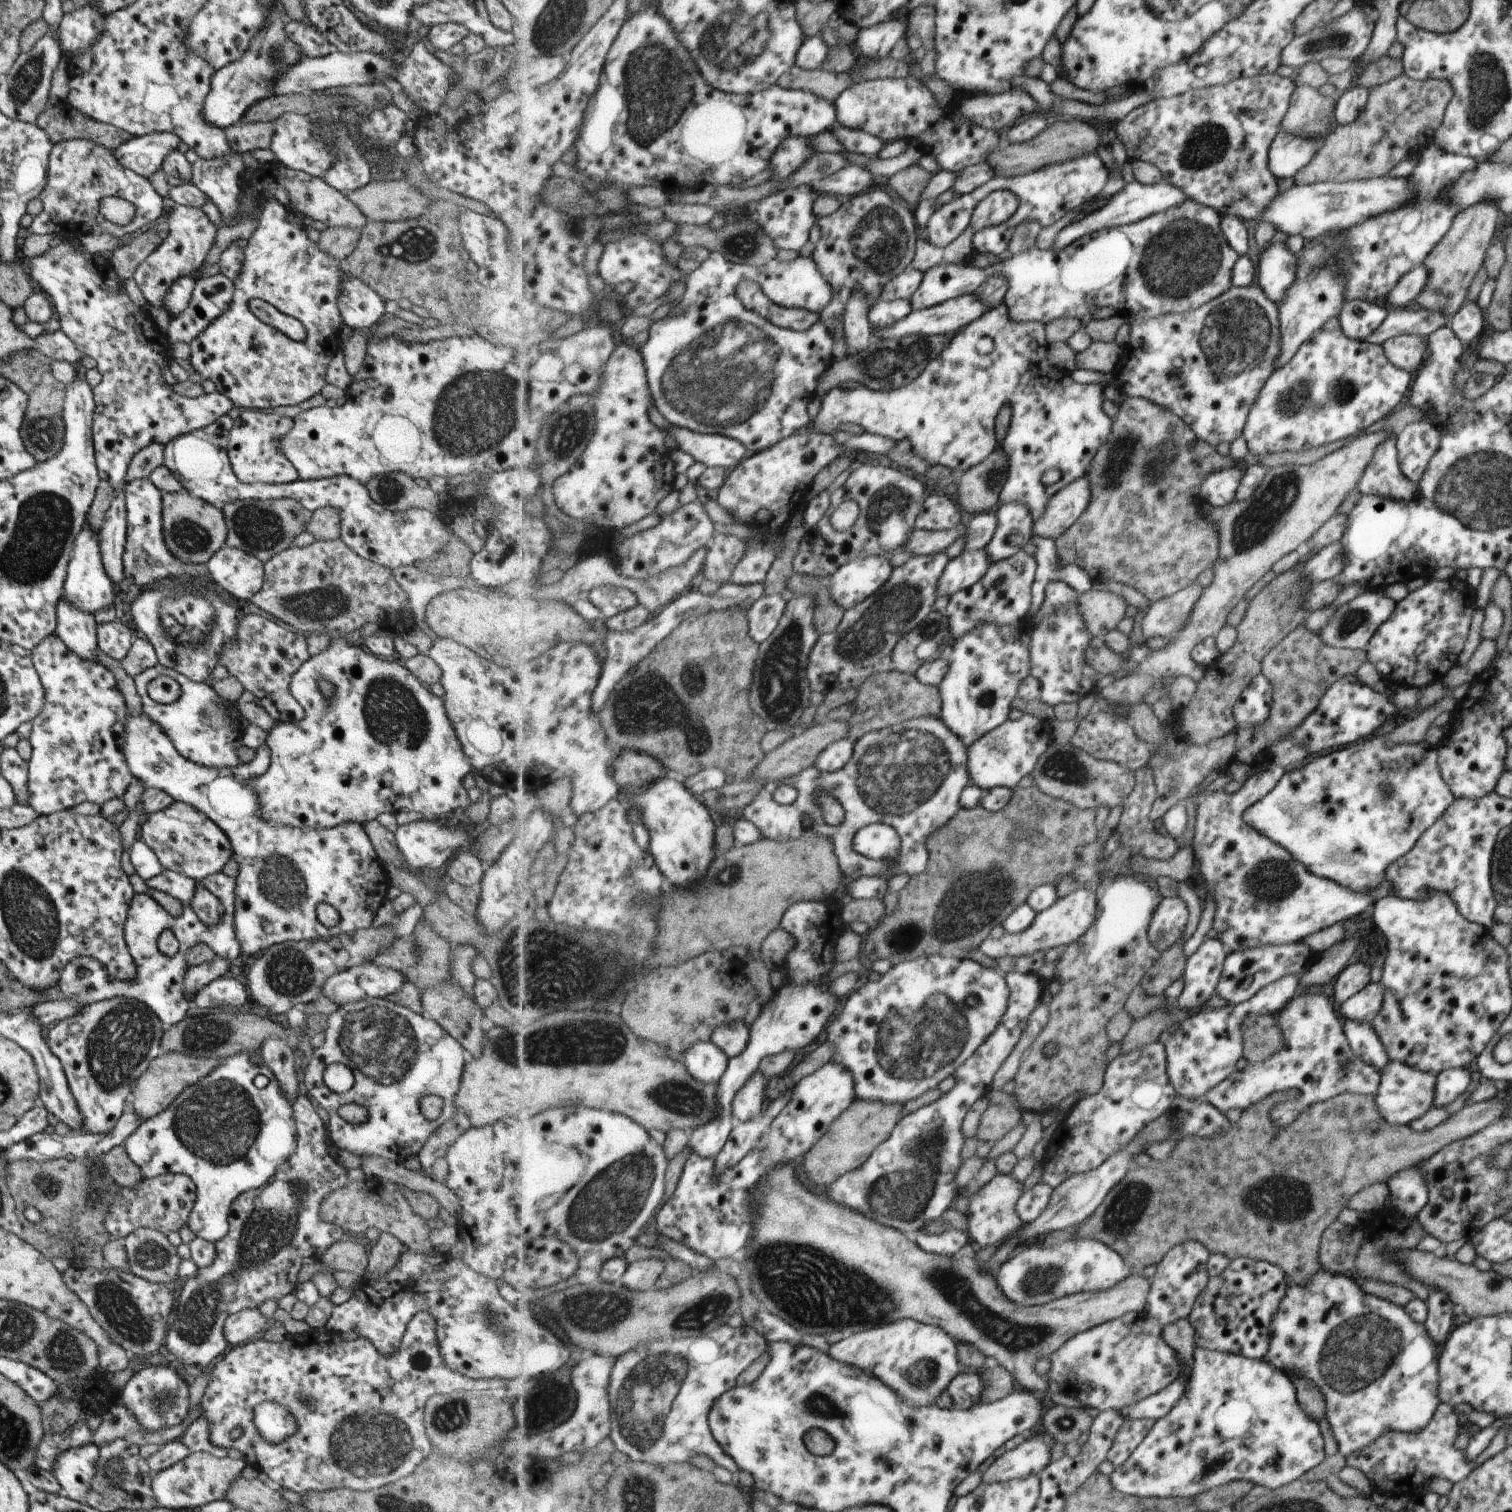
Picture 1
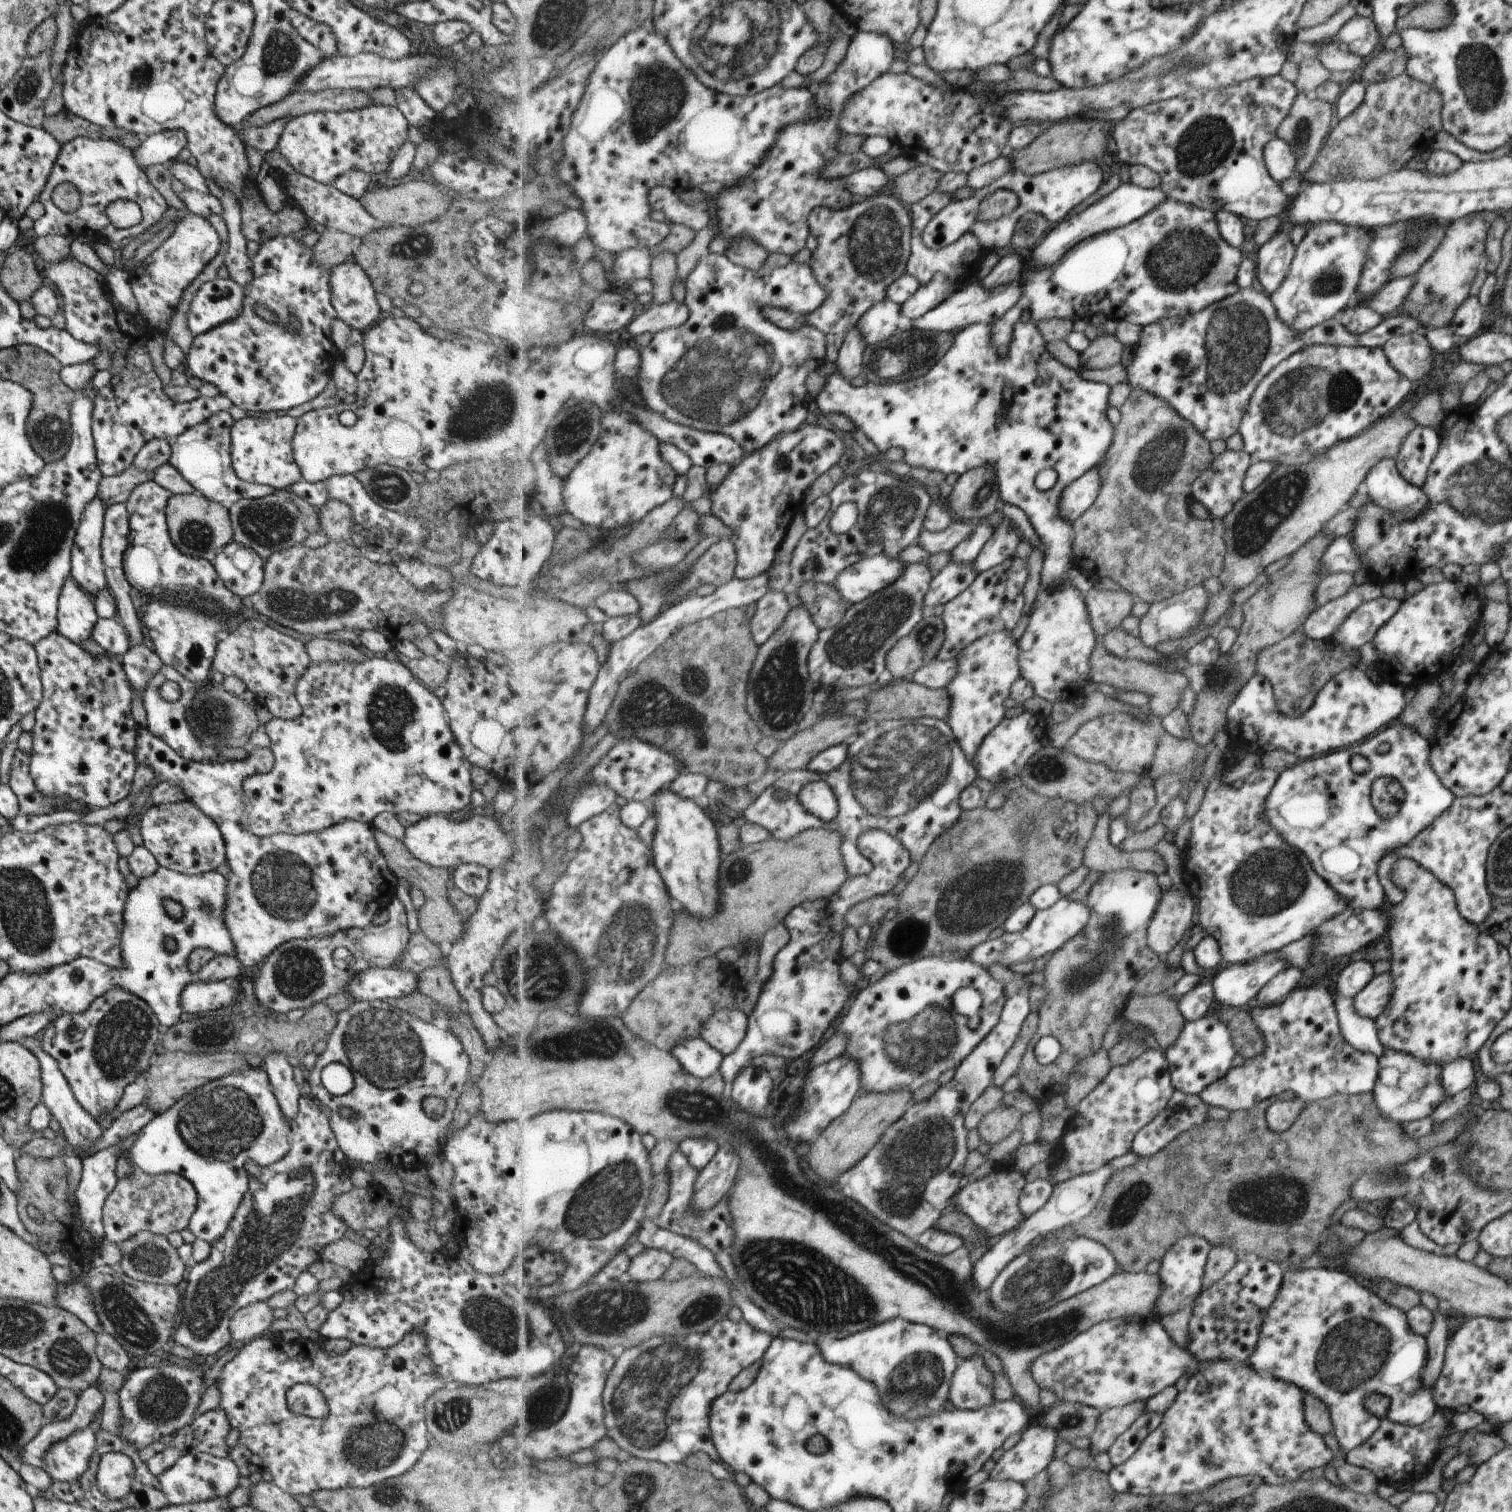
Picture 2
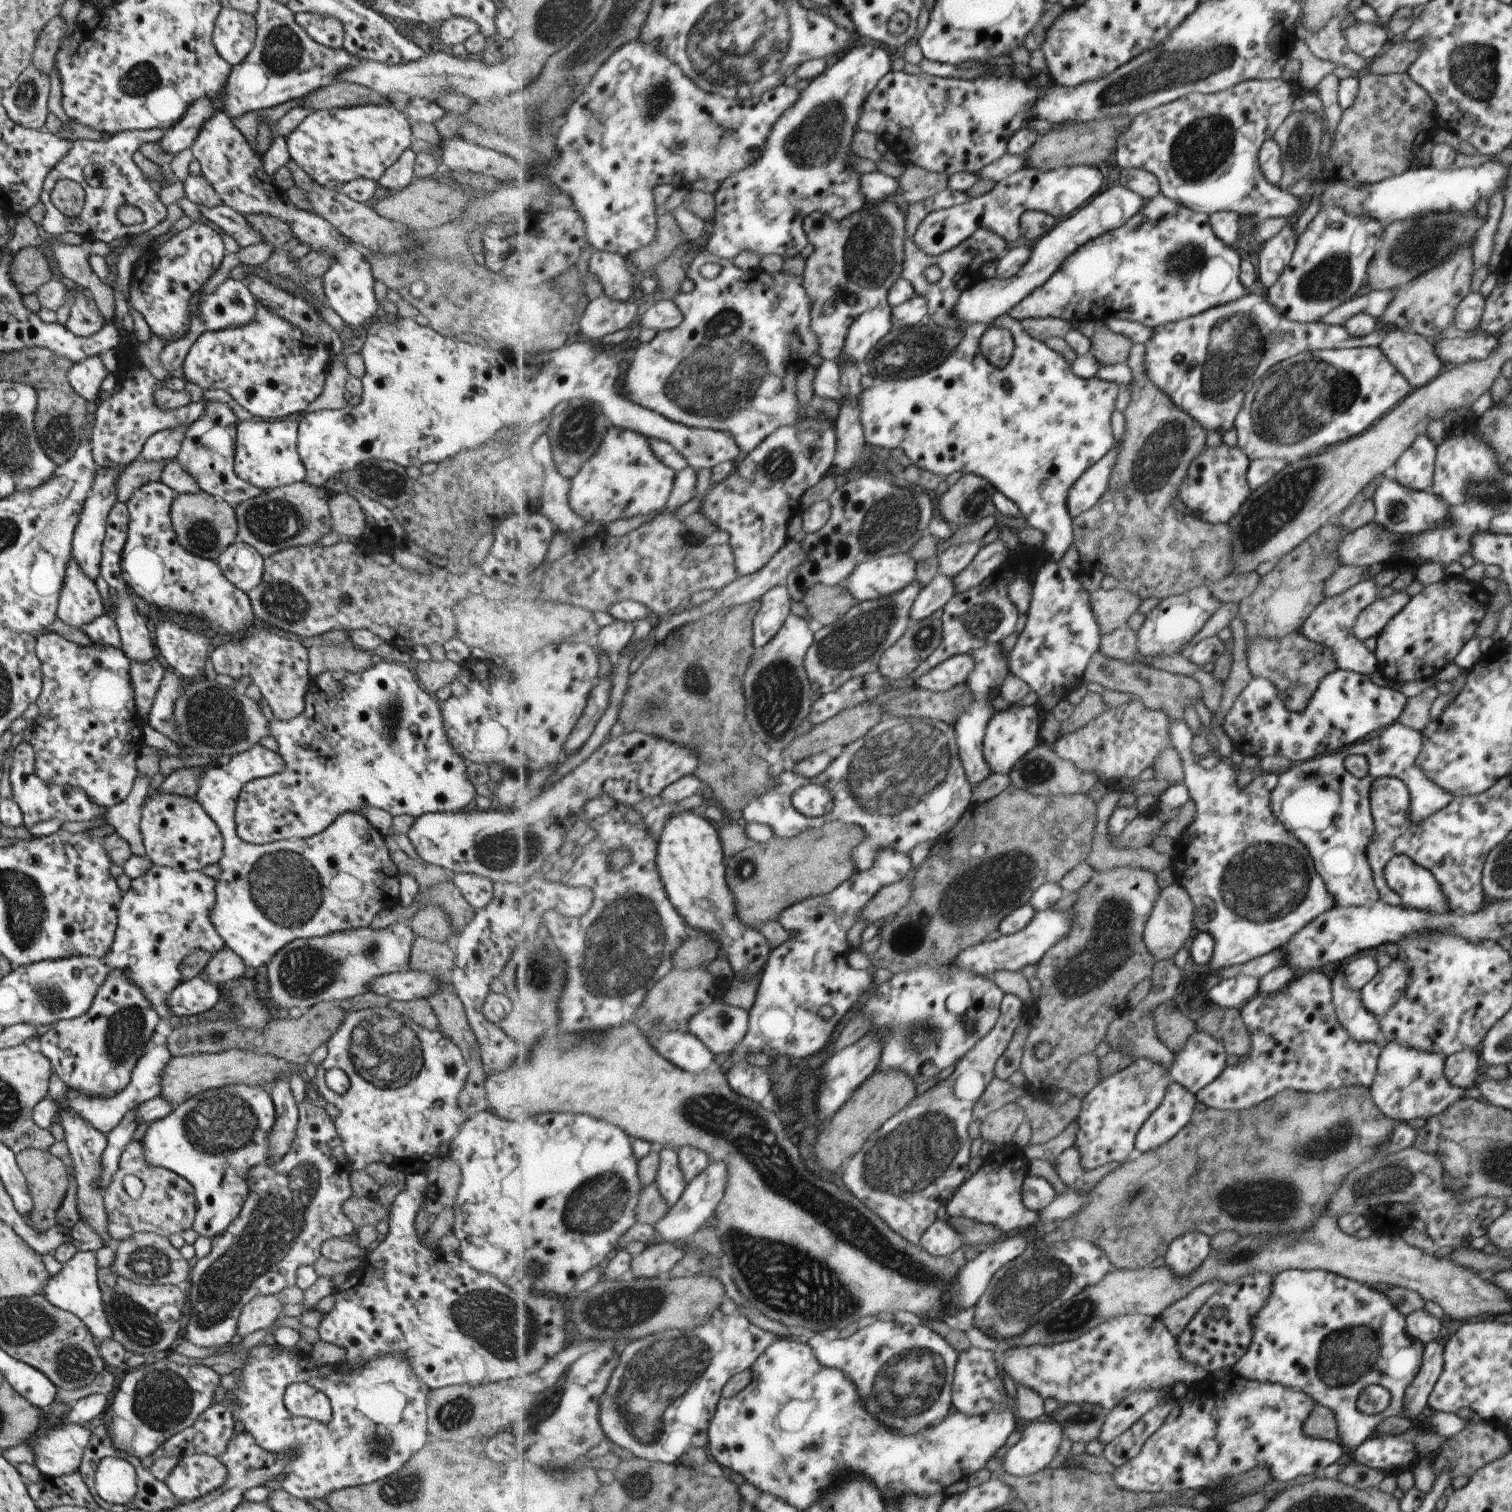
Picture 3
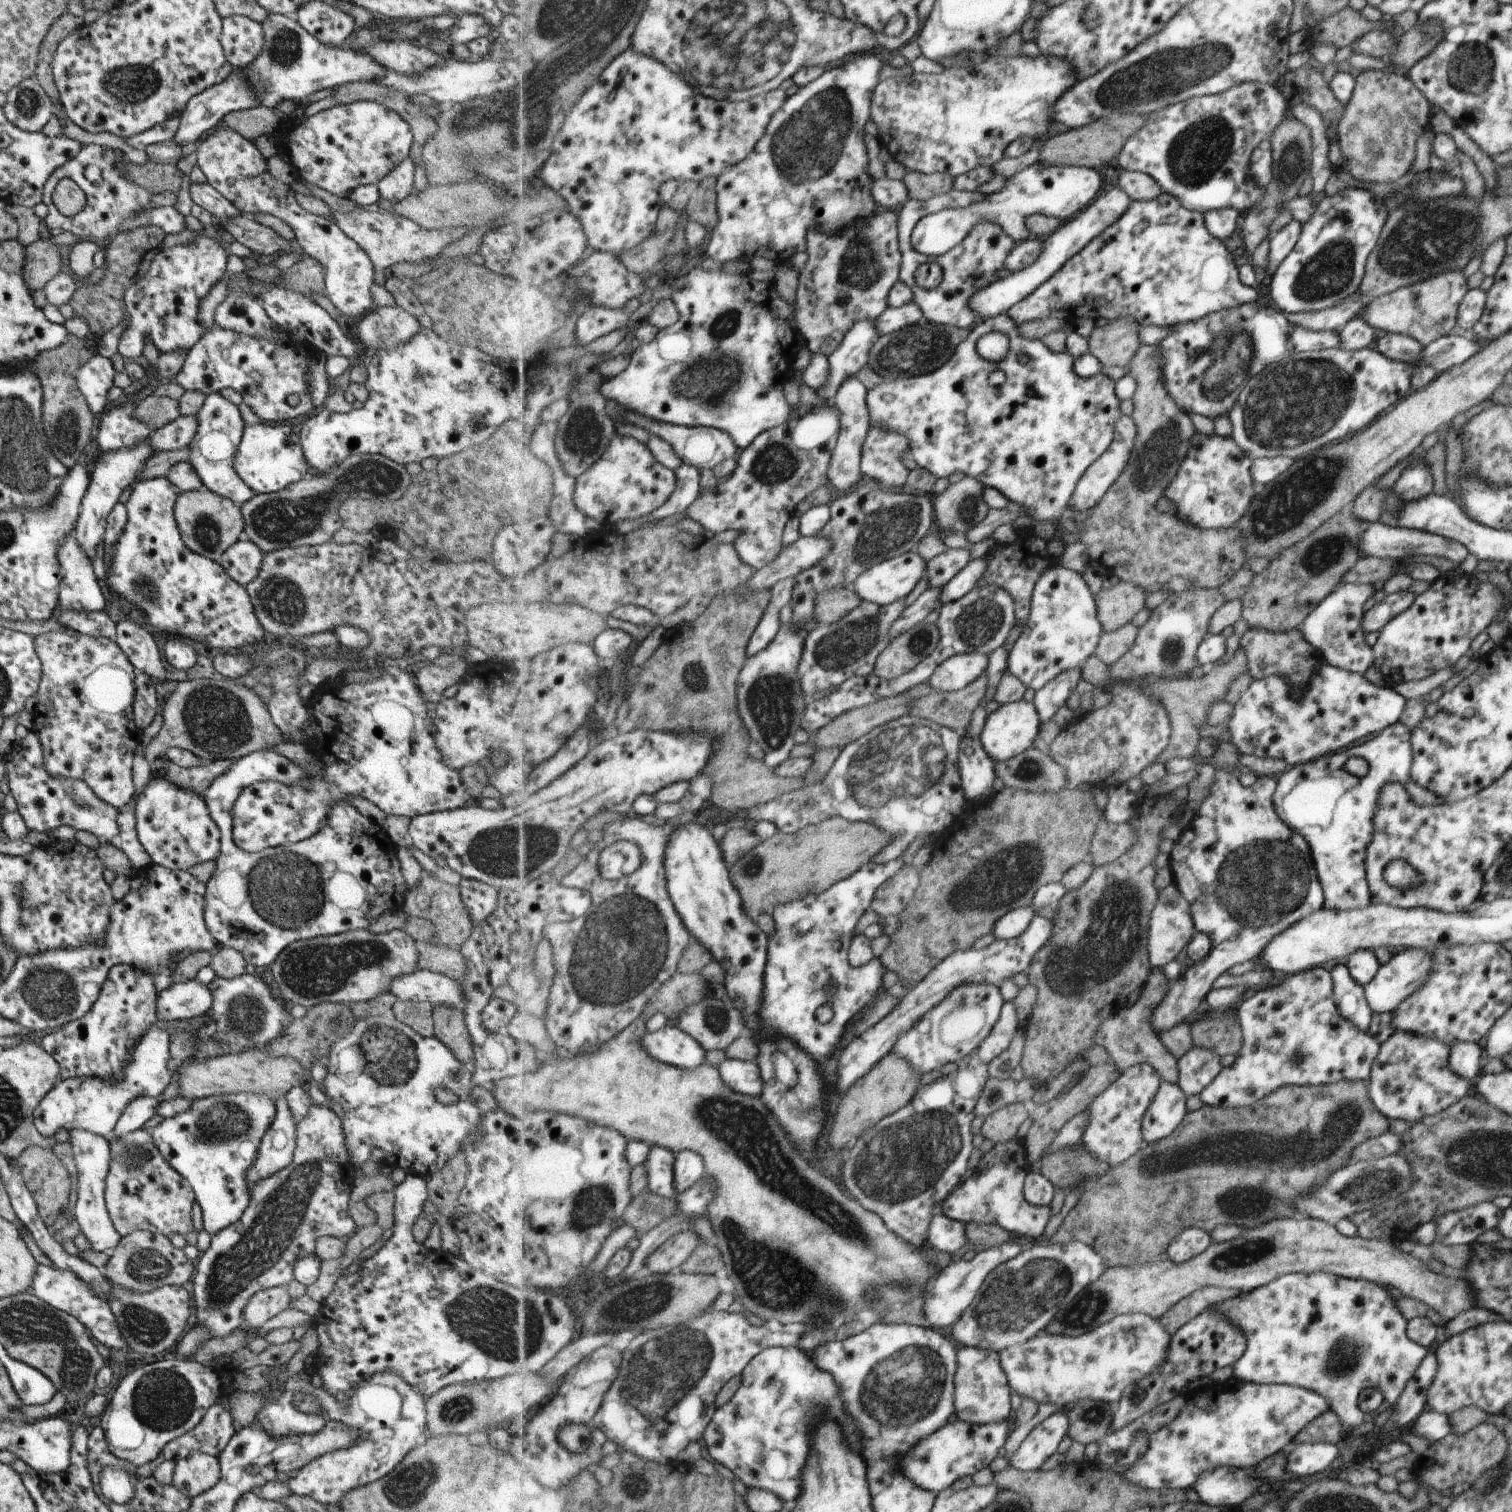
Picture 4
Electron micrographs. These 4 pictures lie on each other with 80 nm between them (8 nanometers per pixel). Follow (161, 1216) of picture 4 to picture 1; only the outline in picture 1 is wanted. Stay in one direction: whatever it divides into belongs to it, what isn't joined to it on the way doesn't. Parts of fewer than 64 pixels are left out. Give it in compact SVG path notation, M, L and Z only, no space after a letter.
M166 1173L153 1179L142 1178L138 1185L131 1188L119 1187L117 1196L111 1200L105 1214L105 1231L114 1240L122 1240L139 1228L157 1230L165 1235L171 1231L179 1231L187 1223L195 1198L195 1186L185 1174Z

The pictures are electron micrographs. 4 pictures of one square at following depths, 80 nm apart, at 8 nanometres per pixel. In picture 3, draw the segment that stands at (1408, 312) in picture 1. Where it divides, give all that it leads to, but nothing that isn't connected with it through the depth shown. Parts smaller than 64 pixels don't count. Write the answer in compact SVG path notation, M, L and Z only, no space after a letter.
M1247 294L1239 300L1211 307L1199 315L1153 329L1153 336L1147 342L1146 371L1157 388L1162 388L1173 402L1189 413L1205 430L1217 430L1223 434L1233 429L1237 412L1243 406L1243 398L1249 386L1261 375L1267 374L1277 363L1303 351L1313 352L1323 349L1348 349L1353 347L1377 347L1380 340L1391 330L1383 325L1364 337L1350 337L1341 326L1319 322L1298 323L1278 312L1261 294Z

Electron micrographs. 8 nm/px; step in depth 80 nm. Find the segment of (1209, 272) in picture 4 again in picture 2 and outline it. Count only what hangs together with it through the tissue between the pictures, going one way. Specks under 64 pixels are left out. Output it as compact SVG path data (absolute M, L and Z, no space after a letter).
M1167 199L1160 207L1150 210L1124 227L1098 234L1080 242L1048 271L1031 269L1024 266L1021 276L1023 294L1019 302L1000 323L990 330L990 344L1003 355L1009 352L1014 326L1023 320L1034 322L1045 319L1081 320L1093 314L1104 314L1112 318L1121 304L1127 305L1127 320L1146 327L1163 319L1175 319L1191 315L1233 295L1239 290L1236 284L1237 266L1242 259L1239 250L1229 245L1217 234L1215 220L1210 210L1200 209L1190 204Z

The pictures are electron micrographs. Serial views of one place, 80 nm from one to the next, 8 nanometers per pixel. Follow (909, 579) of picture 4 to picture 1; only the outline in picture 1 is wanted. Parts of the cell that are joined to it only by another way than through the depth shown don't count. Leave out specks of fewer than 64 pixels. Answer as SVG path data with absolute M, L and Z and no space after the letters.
M889 555L852 560L830 578L830 593L848 611L875 595L892 578L893 571Z

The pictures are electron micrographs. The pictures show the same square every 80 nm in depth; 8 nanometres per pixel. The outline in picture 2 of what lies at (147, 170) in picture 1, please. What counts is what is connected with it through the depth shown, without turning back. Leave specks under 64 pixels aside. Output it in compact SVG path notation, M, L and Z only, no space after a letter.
M164 130L158 133L142 136L140 145L130 149L137 166L163 164L175 158L186 147L187 139L184 130Z

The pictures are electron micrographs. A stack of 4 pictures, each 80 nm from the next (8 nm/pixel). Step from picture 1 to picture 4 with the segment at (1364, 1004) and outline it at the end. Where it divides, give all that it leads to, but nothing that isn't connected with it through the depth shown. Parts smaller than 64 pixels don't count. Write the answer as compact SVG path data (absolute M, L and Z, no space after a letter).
M1408 948L1393 955L1386 963L1379 965L1375 976L1362 986L1364 997L1373 1013L1391 1012L1396 1006L1413 994L1430 978L1434 962L1432 954L1427 949Z

